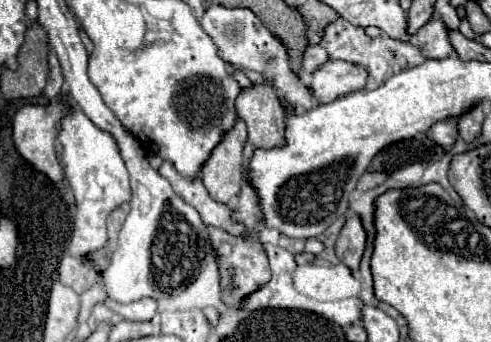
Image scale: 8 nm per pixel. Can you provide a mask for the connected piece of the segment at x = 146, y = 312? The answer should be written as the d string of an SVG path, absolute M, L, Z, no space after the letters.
M144 298L144 300L136 300L128 306L124 304L116 304L112 302L110 306L114 312L118 312L122 318L126 320L136 320L136 322L144 322L144 320L152 320L158 312L158 302L152 298Z

